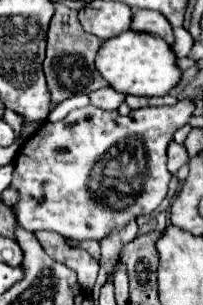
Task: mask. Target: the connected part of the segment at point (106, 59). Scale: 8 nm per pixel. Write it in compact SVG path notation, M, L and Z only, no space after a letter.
M128 30L102 44L98 52L98 70L112 88L132 96L166 96L182 78L174 50L162 40L146 32Z

